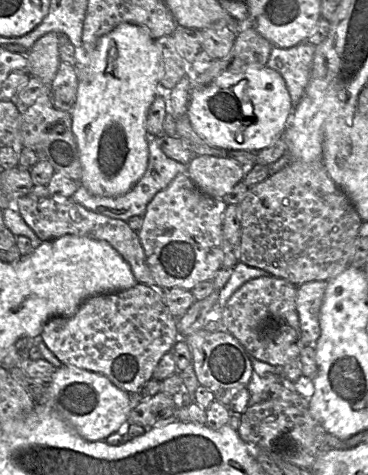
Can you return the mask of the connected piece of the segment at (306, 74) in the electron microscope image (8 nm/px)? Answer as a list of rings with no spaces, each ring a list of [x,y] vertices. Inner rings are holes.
[[[302,42],[290,48],[280,48],[273,46],[266,66],[277,71],[285,80],[288,92],[290,94],[293,109],[302,99],[306,86],[310,80],[310,74],[313,64],[315,46],[308,42]]]

